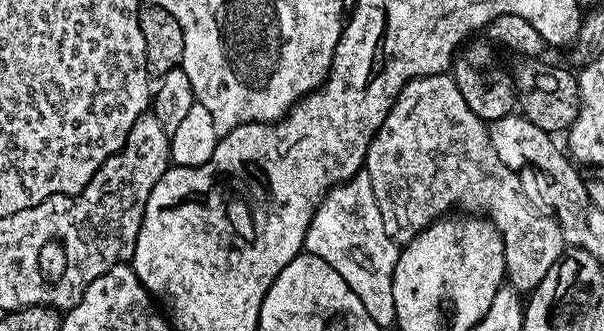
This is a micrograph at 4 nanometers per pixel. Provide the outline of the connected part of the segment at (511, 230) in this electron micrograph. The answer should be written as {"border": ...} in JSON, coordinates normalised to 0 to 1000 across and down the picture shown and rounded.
{"border":[[[742,218],[690,233],[666,263],[657,308],[644,326],[614,420],[601,511],[614,541],[614,577],[621,577],[621,613],[627,613],[634,686],[641,686],[641,710],[649,728],[669,734],[687,722],[699,692],[732,665],[748,634],[743,631],[748,619],[758,619],[763,628],[758,634],[776,650],[801,650],[823,689],[836,737],[836,834],[864,891],[892,867],[906,819],[912,819],[916,798],[937,761],[932,698],[921,653],[902,647],[869,586],[858,526],[820,468],[808,387],[790,356],[786,335],[773,323],[773,299],[767,299],[757,248]]]}

